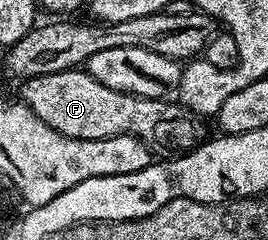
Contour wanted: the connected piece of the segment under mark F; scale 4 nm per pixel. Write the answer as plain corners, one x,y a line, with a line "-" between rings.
76,67
57,71
49,75
37,75
28,77
22,82
22,101
30,107
33,115
41,119
49,127
53,127
61,135
72,137
73,139
109,139
117,135
133,135
140,137
147,142
148,146
164,145
171,151
190,151
200,144
199,137
200,118
189,109
184,109
182,104
174,103
167,99
156,99
154,97
138,97
132,93
122,93
113,91
113,87
105,87
105,83
97,83
93,75
89,75
82,68

